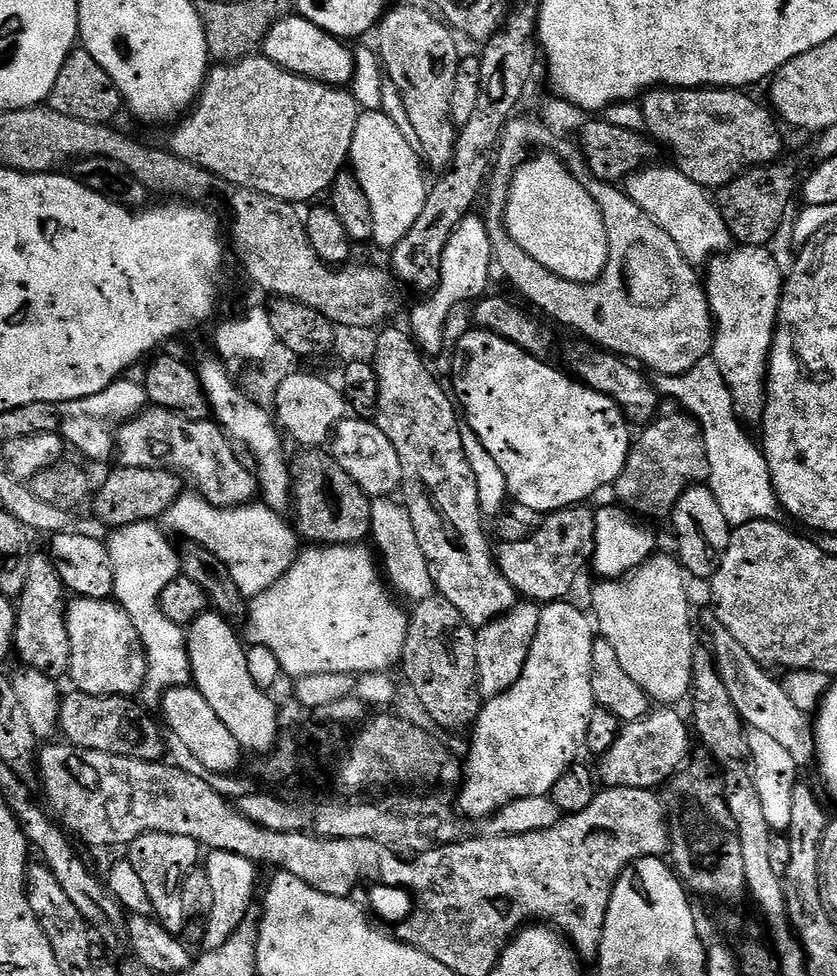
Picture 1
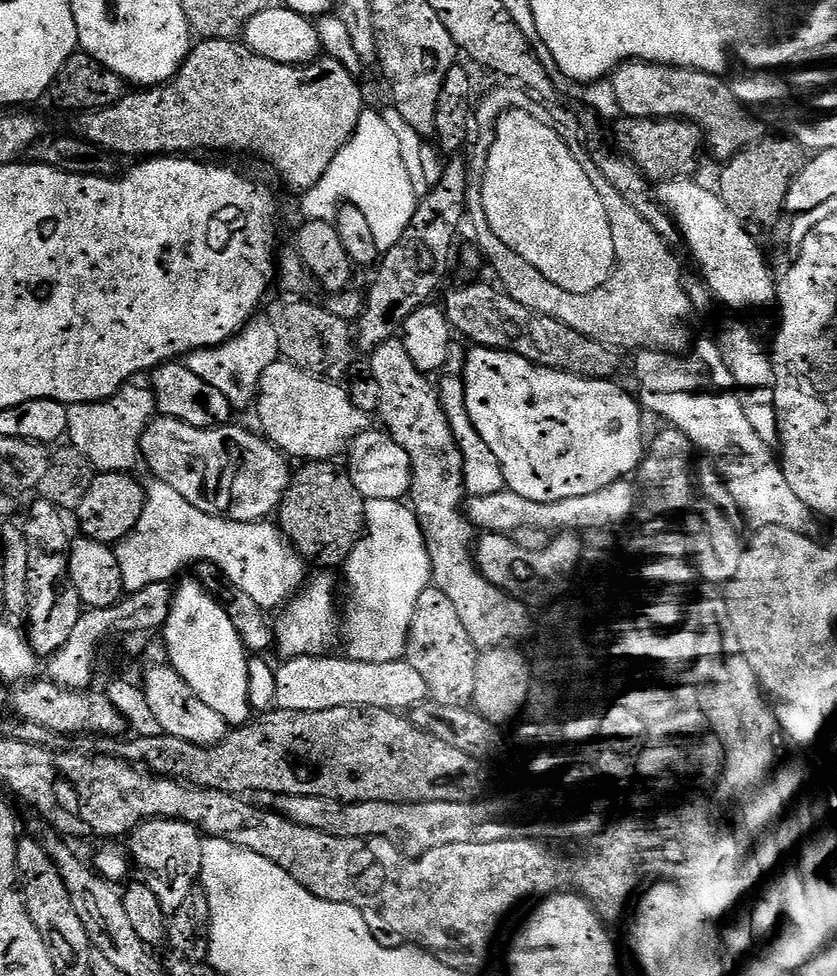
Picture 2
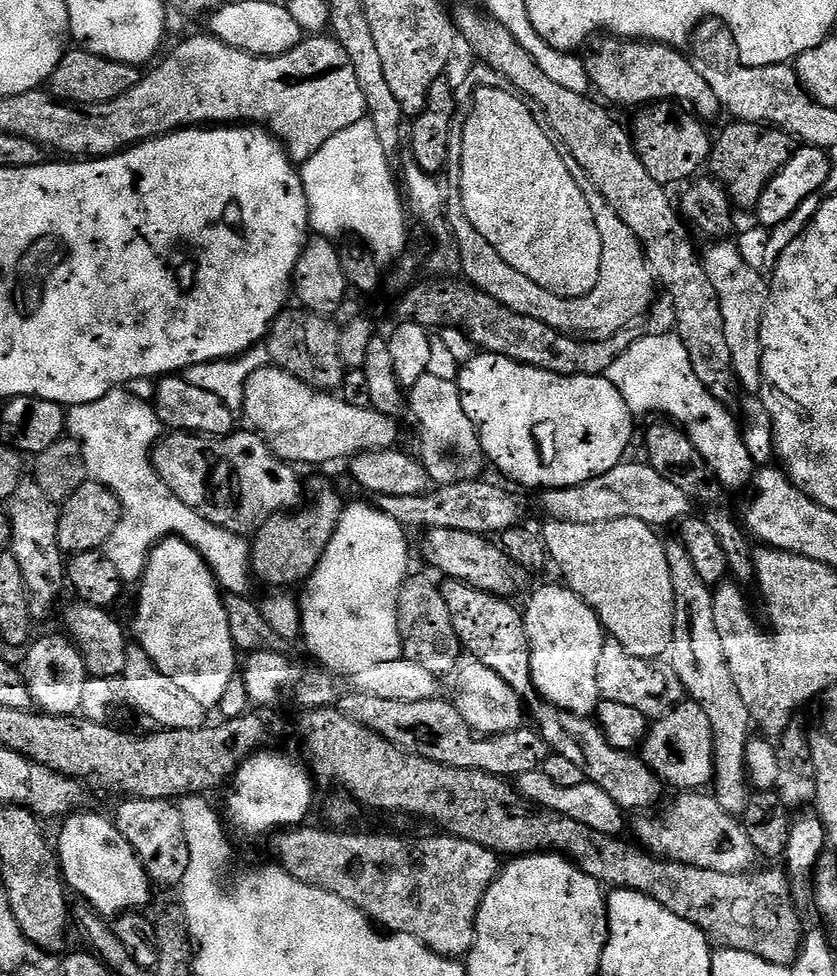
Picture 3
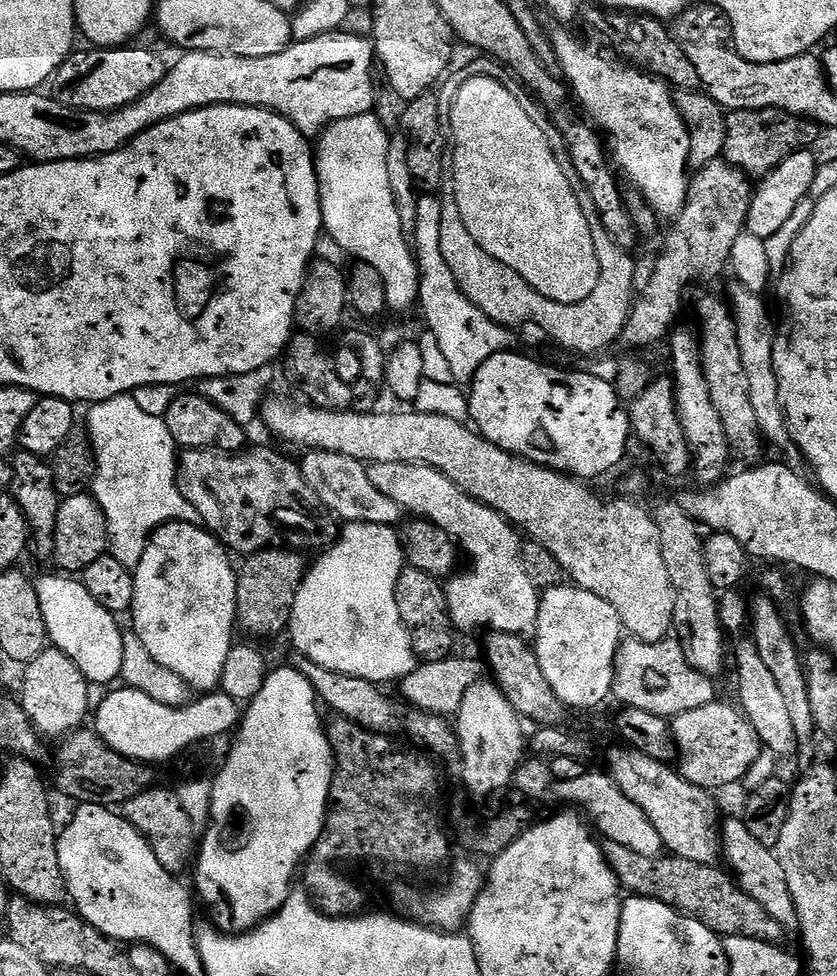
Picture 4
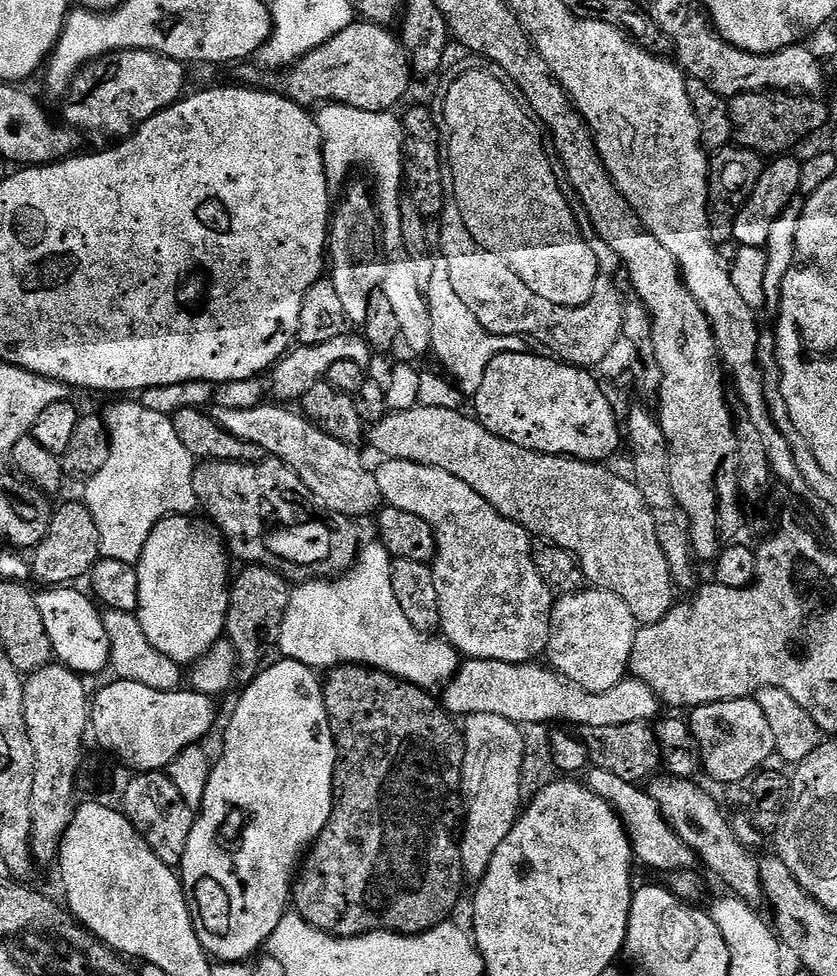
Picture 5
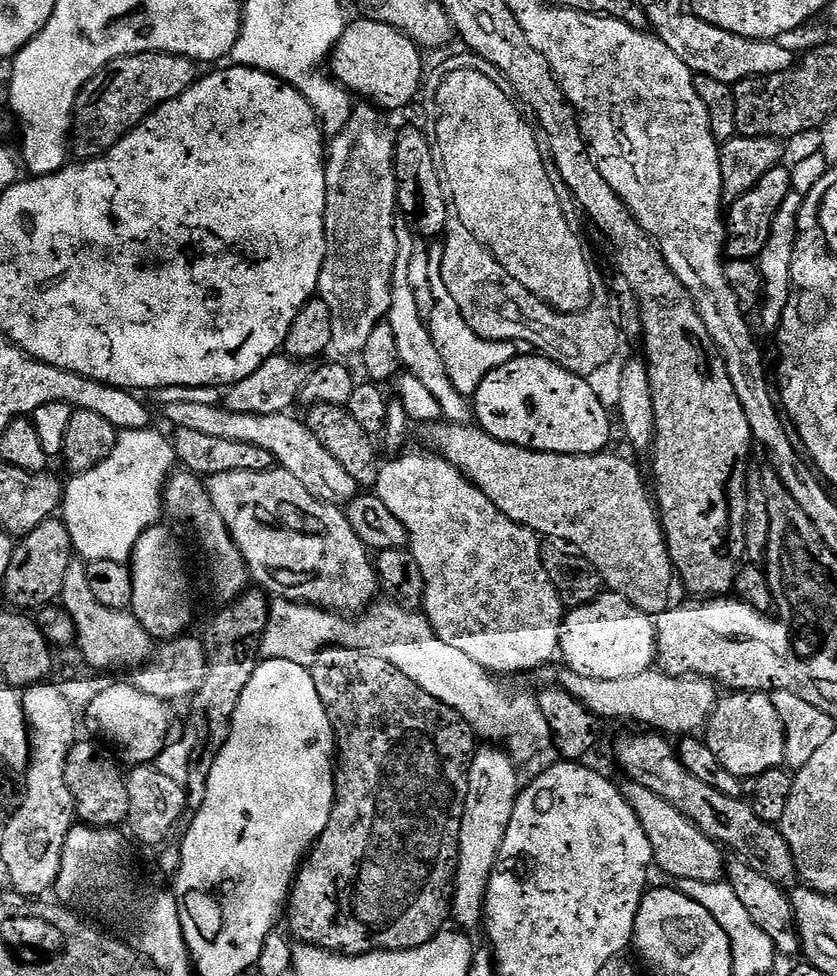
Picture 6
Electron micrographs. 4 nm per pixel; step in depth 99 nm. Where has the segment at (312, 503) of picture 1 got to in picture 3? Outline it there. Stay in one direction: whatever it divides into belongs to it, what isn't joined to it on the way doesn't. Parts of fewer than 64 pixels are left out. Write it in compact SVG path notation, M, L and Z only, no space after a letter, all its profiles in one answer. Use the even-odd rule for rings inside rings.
M324 488L304 510L299 509L268 519L260 529L257 529L254 538L255 575L276 588L305 583L308 577L312 576L327 550L345 507L345 501L342 502L341 496L334 489Z

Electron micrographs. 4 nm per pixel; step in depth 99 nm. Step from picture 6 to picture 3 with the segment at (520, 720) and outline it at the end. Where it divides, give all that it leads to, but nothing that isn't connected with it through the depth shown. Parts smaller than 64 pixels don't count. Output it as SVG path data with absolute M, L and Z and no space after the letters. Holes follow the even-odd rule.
M349 503L321 561L303 585L300 608L288 596L267 605L270 626L274 626L274 630L289 642L296 642L304 628L304 640L309 650L325 664L323 667L329 673L346 672L346 676L351 678L362 670L401 659L404 644L400 641L400 592L410 575L407 535L404 525L379 506L372 505L371 508L368 504Z

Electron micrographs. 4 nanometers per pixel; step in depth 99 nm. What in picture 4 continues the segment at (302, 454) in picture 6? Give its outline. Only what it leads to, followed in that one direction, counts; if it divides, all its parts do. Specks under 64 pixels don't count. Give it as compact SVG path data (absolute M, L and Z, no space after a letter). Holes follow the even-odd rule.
M315 450L305 451L303 455L304 460L299 461L299 466L305 482L310 486L310 490L314 490L321 505L327 511L329 508L334 515L341 516L341 521L396 526L405 519L406 513L398 506L398 502L386 498L386 494L382 494L382 490L378 490L378 486L370 482L368 469L361 461L346 454Z

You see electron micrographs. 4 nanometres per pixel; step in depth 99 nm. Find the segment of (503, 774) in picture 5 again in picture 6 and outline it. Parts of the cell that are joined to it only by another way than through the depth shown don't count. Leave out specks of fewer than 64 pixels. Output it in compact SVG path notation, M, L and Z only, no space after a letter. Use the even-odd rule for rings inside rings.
M480 746L472 756L472 765L468 771L468 789L464 799L464 817L462 818L462 830L460 831L460 853L458 854L458 870L456 871L456 889L452 895L453 921L457 920L459 927L480 928L484 918L484 903L486 902L486 890L490 886L490 874L496 865L498 854L502 850L502 838L506 838L506 826L510 826L516 799L522 791L522 779L516 773L517 761L508 755L500 746Z

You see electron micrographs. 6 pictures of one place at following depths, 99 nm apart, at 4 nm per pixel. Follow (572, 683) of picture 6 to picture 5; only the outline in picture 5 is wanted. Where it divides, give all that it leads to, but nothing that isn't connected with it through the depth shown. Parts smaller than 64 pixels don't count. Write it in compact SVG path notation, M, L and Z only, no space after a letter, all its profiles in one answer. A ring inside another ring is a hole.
M465 659L456 669L455 676L443 685L442 703L448 715L453 718L467 718L474 714L498 714L498 718L506 718L517 726L524 724L548 724L551 720L561 720L561 725L572 726L576 724L580 728L586 726L622 726L626 722L652 722L661 715L662 705L654 693L635 678L619 680L610 690L601 692L588 692L585 688L572 684L564 679L559 672L543 663L511 664L510 662L498 662L497 660L473 660Z

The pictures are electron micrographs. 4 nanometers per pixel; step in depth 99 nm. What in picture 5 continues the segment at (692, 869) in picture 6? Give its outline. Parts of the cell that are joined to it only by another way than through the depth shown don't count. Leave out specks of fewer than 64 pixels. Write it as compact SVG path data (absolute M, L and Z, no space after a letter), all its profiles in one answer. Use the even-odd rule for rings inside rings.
M594 767L587 769L586 783L591 792L605 800L620 816L620 821L628 832L628 841L632 844L632 855L639 863L641 860L646 867L653 868L661 874L683 872L697 863L696 856L690 851L688 844L674 834L658 805L641 785L631 784L622 778L617 778L615 774Z

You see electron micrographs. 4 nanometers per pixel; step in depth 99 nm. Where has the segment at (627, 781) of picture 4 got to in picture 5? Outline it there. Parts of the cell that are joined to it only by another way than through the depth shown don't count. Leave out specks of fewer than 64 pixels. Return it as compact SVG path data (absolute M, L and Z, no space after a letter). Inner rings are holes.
M669 774L653 779L646 791L660 808L666 822L674 830L674 834L688 844L697 861L705 864L726 887L733 897L756 906L761 903L764 891L760 886L760 869L757 861L750 860L746 849L740 845L738 837L724 818L723 812L716 805L716 800L708 792L703 792L691 779L680 779Z

